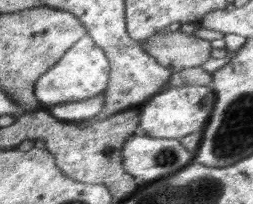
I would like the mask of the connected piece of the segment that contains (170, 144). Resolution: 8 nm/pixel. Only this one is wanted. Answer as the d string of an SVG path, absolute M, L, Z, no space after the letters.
M134 133L121 149L123 170L141 187L167 178L189 165L195 156L178 139Z

